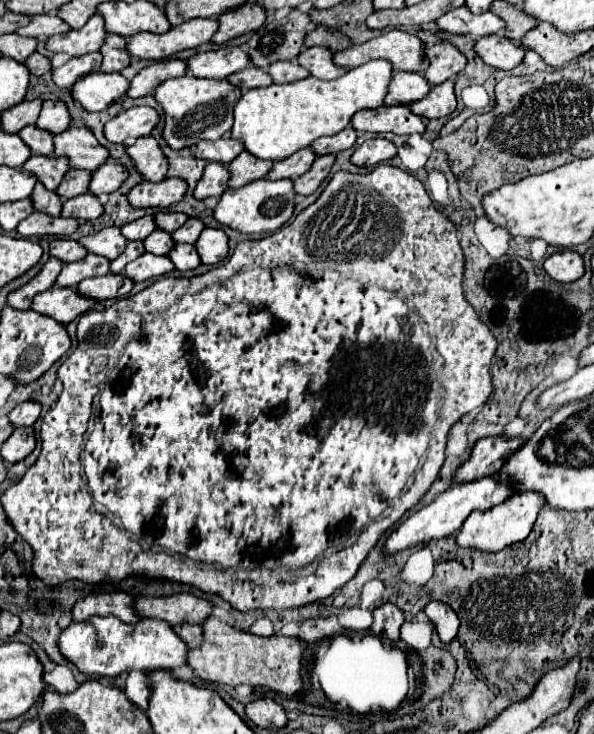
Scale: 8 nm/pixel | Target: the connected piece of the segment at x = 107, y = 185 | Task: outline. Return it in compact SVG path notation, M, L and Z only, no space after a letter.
M106 162L104 166L100 166L94 174L92 174L92 182L90 182L90 192L94 194L110 194L114 190L118 190L118 186L122 186L122 182L126 182L128 178L128 170L122 164L116 162Z

